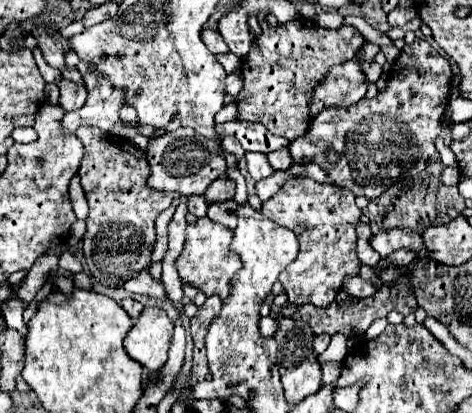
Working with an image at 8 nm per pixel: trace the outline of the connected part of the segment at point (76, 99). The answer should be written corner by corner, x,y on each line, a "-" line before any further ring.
62,79
58,87
60,87
60,107
64,111
74,111
74,109
80,109
80,105
84,105
84,101
88,97
86,87
76,85
68,79

